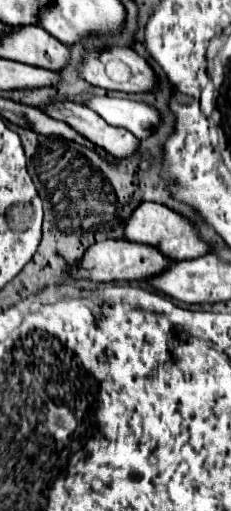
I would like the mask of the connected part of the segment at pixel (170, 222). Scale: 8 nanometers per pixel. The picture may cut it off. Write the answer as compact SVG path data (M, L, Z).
M142 202L130 214L130 218L124 224L124 240L154 246L170 260L190 260L196 256L204 256L208 252L208 246L198 238L196 228L186 218L166 208L164 204L156 204L156 202Z

